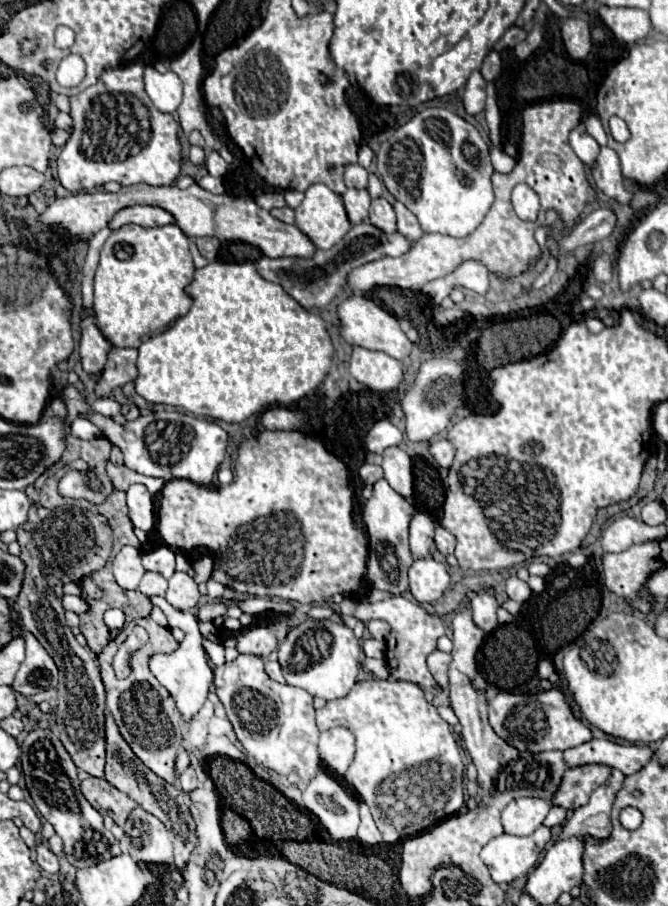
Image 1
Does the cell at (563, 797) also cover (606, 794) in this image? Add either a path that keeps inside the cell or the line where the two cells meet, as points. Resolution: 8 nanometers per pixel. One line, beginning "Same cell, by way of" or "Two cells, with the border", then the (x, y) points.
Two cells, with the border (570, 812), (585, 806), (590, 801), (594, 790), (606, 783), (613, 769)

